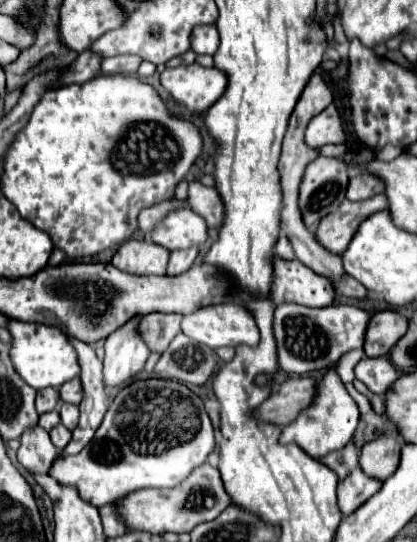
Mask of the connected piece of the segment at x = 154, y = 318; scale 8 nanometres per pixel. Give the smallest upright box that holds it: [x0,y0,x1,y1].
[139,313,181,355]

